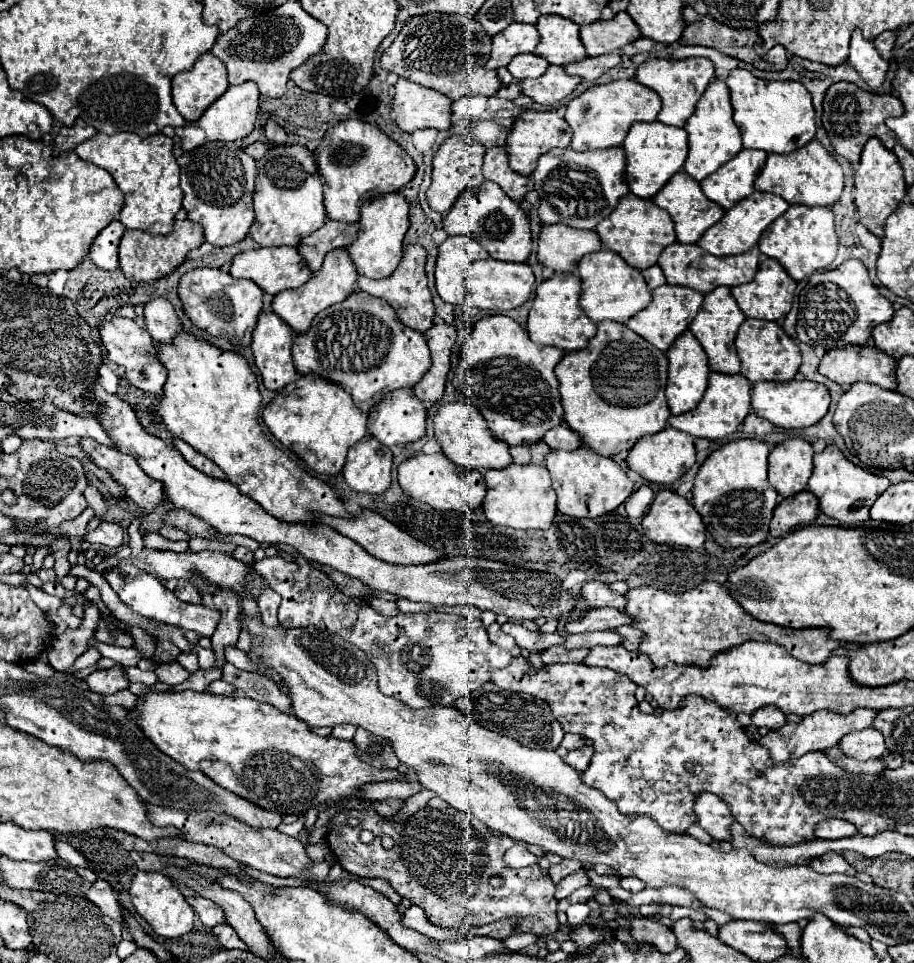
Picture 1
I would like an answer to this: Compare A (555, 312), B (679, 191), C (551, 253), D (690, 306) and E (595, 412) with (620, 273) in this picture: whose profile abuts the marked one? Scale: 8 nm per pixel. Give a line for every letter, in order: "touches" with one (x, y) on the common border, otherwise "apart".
A: touches (580, 305)
B: apart
C: touches (583, 257)
D: touches (642, 309)
E: touches (612, 320)

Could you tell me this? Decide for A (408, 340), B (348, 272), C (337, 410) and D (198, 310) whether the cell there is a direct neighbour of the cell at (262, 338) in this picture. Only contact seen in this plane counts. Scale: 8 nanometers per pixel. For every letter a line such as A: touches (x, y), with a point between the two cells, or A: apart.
A: touches (292, 357)
B: touches (284, 322)
C: touches (288, 384)
D: touches (254, 328)

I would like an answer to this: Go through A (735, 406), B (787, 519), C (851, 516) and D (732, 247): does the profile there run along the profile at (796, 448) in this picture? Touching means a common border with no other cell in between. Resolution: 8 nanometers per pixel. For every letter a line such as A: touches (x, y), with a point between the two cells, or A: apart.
A: apart
B: touches (793, 494)
C: touches (812, 471)
D: apart

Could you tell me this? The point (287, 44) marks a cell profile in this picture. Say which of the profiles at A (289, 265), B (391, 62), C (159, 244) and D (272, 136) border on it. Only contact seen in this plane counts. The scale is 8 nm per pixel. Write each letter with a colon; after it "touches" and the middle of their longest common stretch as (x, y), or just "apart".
A: apart
B: apart
C: apart
D: apart

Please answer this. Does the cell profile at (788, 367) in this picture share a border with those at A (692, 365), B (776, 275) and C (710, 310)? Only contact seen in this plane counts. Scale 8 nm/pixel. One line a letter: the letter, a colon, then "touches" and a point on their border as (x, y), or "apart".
A: apart
B: touches (761, 319)
C: touches (735, 346)

